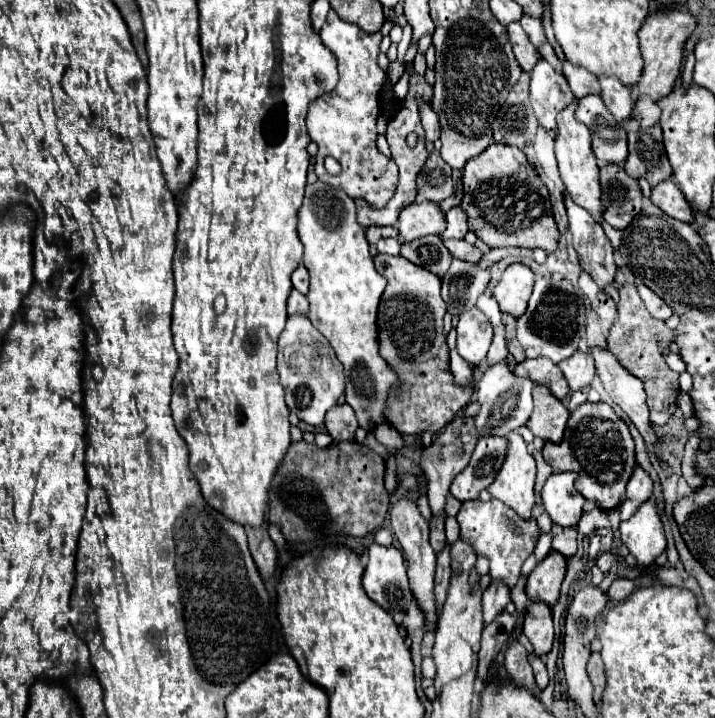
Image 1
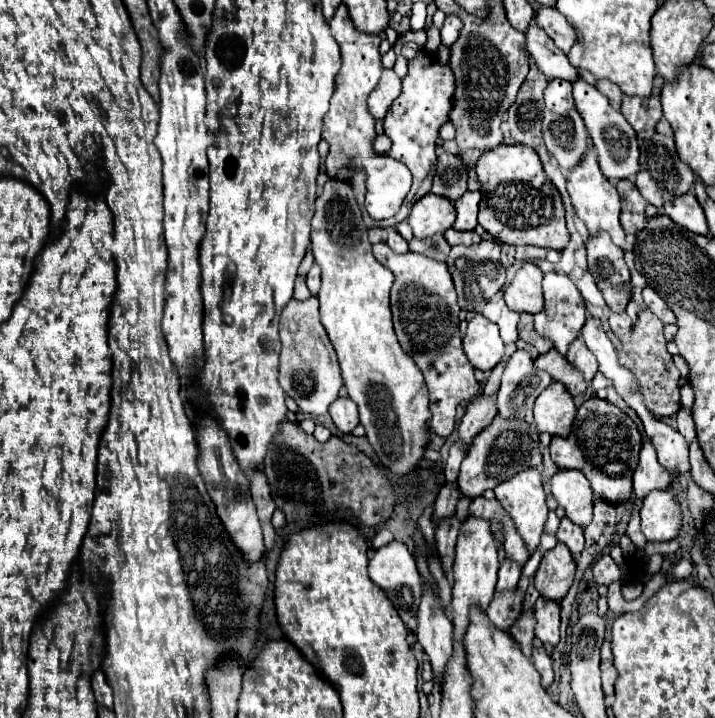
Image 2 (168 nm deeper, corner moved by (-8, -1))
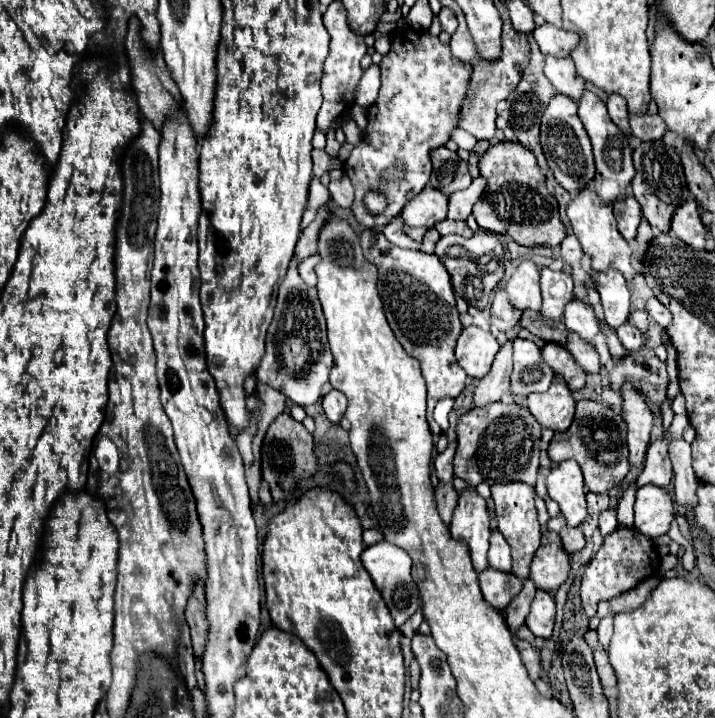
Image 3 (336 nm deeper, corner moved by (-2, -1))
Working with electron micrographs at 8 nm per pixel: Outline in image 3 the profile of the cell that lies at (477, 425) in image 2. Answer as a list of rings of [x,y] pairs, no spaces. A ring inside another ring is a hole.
[[[508,340],[500,348],[492,364],[492,370],[476,386],[474,404],[484,406],[500,400],[510,390],[510,374],[512,374],[512,340]]]

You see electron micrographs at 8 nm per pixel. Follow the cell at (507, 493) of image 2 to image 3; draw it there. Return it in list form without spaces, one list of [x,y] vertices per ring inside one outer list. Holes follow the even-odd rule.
[[[512,482],[512,484],[500,484],[492,486],[492,500],[496,506],[496,516],[498,516],[498,530],[504,534],[506,542],[512,548],[512,574],[518,578],[528,578],[528,568],[530,562],[540,546],[540,524],[536,518],[536,508],[534,508],[534,492],[530,486]]]

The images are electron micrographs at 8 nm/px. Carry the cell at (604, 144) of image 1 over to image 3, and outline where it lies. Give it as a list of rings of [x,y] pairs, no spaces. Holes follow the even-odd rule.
[[[584,92],[584,96],[578,102],[578,116],[580,116],[580,120],[590,136],[592,148],[594,148],[594,160],[596,160],[594,190],[600,196],[602,204],[612,204],[614,200],[620,200],[628,192],[628,186],[634,178],[632,148],[628,144],[628,138],[610,120],[610,116],[606,112],[606,104],[594,92]]]

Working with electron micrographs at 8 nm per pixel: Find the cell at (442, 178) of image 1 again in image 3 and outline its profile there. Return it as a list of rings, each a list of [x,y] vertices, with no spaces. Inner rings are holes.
[[[436,148],[430,152],[432,160],[432,176],[430,186],[444,192],[446,196],[454,194],[456,190],[464,190],[470,186],[472,178],[468,172],[468,164],[458,158],[456,152],[448,148]]]

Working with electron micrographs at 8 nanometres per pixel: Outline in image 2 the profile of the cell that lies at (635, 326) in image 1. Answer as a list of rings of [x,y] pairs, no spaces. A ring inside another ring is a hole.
[[[648,308],[640,310],[638,320],[634,322],[630,340],[622,346],[622,350],[618,352],[618,358],[622,360],[622,364],[626,368],[630,368],[636,374],[640,388],[644,392],[644,398],[646,398],[648,410],[658,418],[670,418],[682,406],[680,404],[680,386],[678,386],[680,372],[674,366],[670,352],[666,350],[666,338],[664,338],[662,330],[664,330],[664,324],[660,318],[656,318]]]

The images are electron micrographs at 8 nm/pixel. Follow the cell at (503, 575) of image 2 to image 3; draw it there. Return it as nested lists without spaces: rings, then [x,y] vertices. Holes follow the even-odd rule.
[[[494,530],[490,536],[490,550],[488,550],[488,564],[496,570],[510,572],[512,568],[512,556],[510,556],[510,546],[504,540],[504,536]]]

